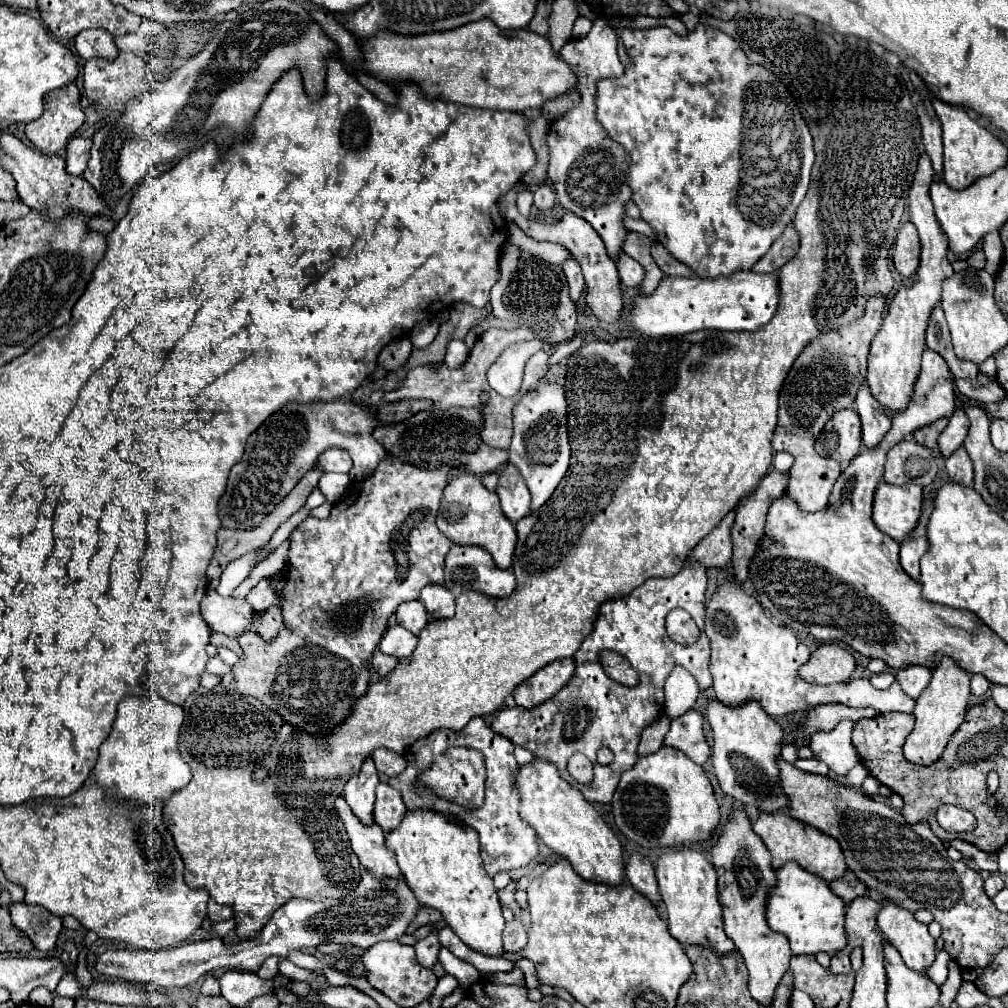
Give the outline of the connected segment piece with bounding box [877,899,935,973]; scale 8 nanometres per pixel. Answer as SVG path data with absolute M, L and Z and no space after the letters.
M887 899L877 915L877 925L887 941L897 947L909 969L927 973L935 959L935 939L929 935L927 925L915 921L913 913L903 911Z

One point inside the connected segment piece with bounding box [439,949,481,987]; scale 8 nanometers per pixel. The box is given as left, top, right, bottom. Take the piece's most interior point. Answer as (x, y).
(466, 974)

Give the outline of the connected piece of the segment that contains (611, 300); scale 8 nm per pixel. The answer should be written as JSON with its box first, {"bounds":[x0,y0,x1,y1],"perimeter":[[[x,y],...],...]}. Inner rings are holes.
{"bounds":[501,185,623,321],"perimeter":[[[515,185],[507,197],[501,199],[501,215],[507,221],[517,223],[525,235],[529,235],[535,241],[551,241],[551,243],[559,243],[563,247],[567,247],[571,251],[571,255],[579,261],[581,269],[583,269],[583,277],[585,277],[585,285],[587,285],[587,295],[585,301],[587,305],[593,309],[593,313],[601,319],[601,321],[617,321],[621,307],[623,307],[623,299],[621,299],[620,281],[618,277],[617,267],[615,263],[609,259],[603,239],[595,233],[595,229],[591,229],[591,225],[587,225],[587,221],[583,221],[581,217],[575,217],[573,213],[567,213],[559,223],[545,223],[545,221],[537,221],[537,219],[523,219],[515,207],[515,197],[517,197],[517,189],[521,189],[521,185]]]}

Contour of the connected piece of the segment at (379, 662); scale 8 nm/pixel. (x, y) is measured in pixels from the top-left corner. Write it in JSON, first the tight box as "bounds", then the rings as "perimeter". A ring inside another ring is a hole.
{"bounds":[371,651,399,677],"perimeter":[[[375,651],[375,655],[373,655],[373,659],[371,659],[371,665],[373,665],[373,669],[381,675],[381,677],[385,677],[385,675],[389,675],[393,669],[395,669],[395,665],[399,663],[399,659],[397,657],[391,657],[391,655],[383,655],[381,651]]]}

